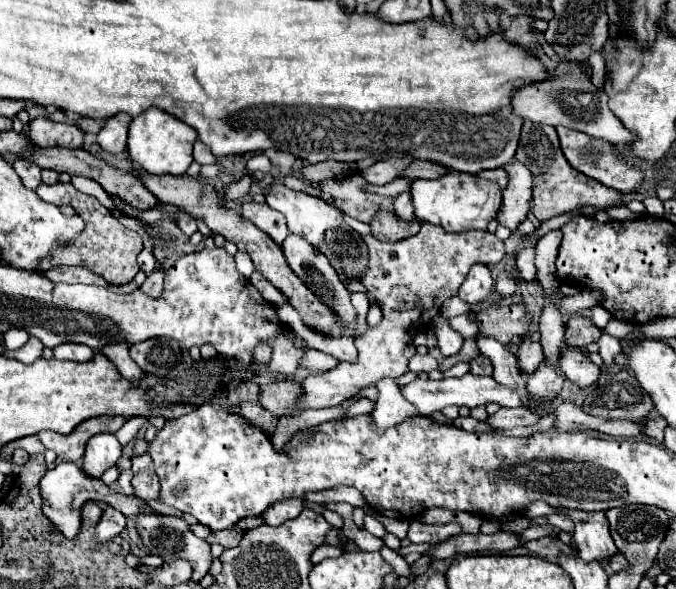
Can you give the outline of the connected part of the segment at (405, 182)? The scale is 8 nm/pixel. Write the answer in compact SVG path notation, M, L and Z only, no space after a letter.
M397 178L395 181L384 186L368 185L365 190L385 196L396 196L402 192L409 192L411 184L412 181L407 178Z

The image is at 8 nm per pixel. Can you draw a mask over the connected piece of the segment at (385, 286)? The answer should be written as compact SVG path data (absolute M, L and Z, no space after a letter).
M421 223L421 231L415 237L397 243L373 241L371 235L365 235L363 239L369 247L369 271L363 275L361 283L377 297L383 311L383 323L355 339L359 357L353 365L339 363L331 371L315 373L301 381L303 393L293 405L293 415L303 413L305 409L341 405L343 401L355 397L361 389L375 385L381 377L403 375L409 359L415 355L413 335L429 325L427 321L439 313L445 299L457 295L471 265L495 265L505 255L503 241L499 241L491 231L447 233L433 223Z

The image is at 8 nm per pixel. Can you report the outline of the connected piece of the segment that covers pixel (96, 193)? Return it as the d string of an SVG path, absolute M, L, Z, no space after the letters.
M72 176L71 183L77 190L99 199L103 205L107 205L107 207L111 207L111 209L117 209L117 207L111 203L109 195L97 182L82 176Z

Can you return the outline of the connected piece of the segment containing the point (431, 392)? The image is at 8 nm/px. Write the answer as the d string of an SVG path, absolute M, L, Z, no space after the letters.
M467 373L463 377L445 377L441 381L415 379L401 387L401 395L407 401L411 401L413 405L417 405L421 415L431 415L433 411L441 411L447 405L459 405L459 407L461 405L477 407L477 405L487 405L487 403L497 403L501 407L521 407L523 405L517 389L497 383L493 377L481 377L481 375L473 375L473 373Z

